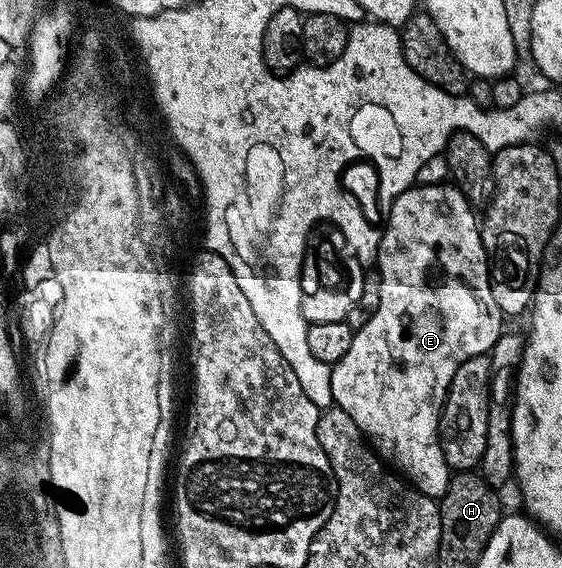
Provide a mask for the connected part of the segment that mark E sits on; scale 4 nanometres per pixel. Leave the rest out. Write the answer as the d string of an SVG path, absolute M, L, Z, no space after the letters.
M450 182L411 186L394 199L392 210L384 221L382 244L378 247L378 259L376 261L376 270L382 276L380 306L374 312L369 313L367 320L370 321L363 328L359 327L355 331L354 341L348 350L348 354L344 354L344 358L340 358L340 362L333 365L330 370L334 404L342 408L344 414L348 414L348 418L352 418L352 422L356 422L358 429L362 431L363 436L368 438L369 443L373 445L383 461L389 462L403 477L413 481L419 492L435 498L441 498L448 490L452 475L438 441L438 426L444 416L446 391L450 389L450 383L456 374L456 370L460 370L462 364L468 362L468 358L487 355L488 349L500 339L504 331L503 314L496 306L496 298L492 298L490 265L486 258L486 248L482 244L480 220L479 217L474 217L474 212L475 209L466 200L466 195Z

